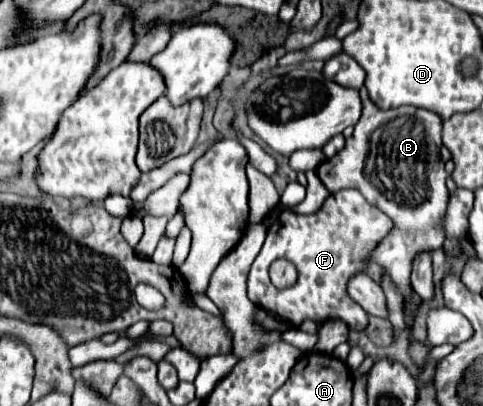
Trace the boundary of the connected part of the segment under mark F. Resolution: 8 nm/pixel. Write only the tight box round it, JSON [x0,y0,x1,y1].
[248,190,392,330]

